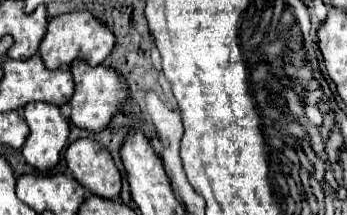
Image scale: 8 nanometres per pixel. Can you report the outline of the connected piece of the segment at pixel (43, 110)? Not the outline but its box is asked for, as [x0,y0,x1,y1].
[22,103,70,171]

